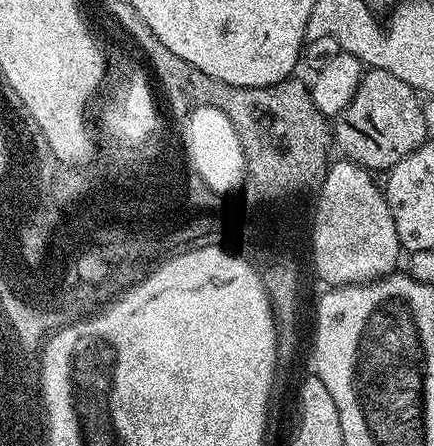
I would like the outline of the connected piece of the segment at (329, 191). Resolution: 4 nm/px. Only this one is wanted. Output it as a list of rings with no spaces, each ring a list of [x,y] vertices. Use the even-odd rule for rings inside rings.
[[[347,159],[339,160],[331,162],[325,170],[323,183],[313,205],[316,233],[310,233],[308,244],[312,253],[311,268],[314,267],[317,277],[328,287],[358,286],[359,283],[389,275],[397,268],[395,265],[402,254],[399,234],[396,233],[395,222],[381,186],[374,183],[375,178],[365,168]]]

